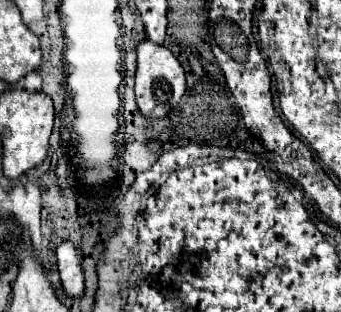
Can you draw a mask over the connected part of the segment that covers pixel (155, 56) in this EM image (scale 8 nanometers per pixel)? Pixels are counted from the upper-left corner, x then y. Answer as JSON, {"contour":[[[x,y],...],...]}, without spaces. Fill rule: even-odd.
{"contour":[[[143,39],[137,45],[137,73],[135,73],[135,97],[139,111],[153,119],[163,117],[177,105],[183,93],[185,93],[185,71],[179,65],[177,57],[167,47]]]}

